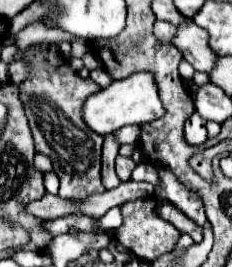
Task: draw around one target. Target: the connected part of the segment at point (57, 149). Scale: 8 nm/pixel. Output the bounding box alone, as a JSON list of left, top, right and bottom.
[20,43,106,199]

